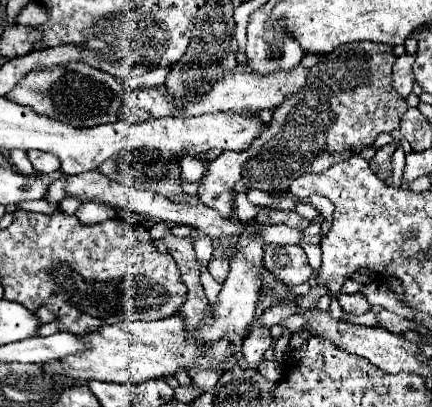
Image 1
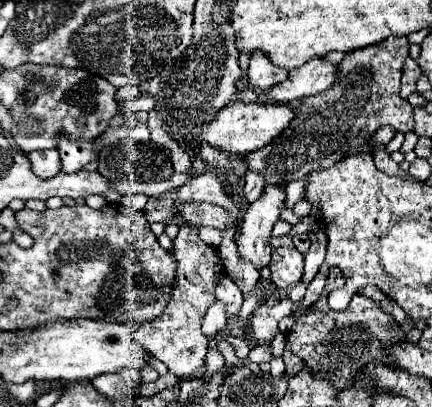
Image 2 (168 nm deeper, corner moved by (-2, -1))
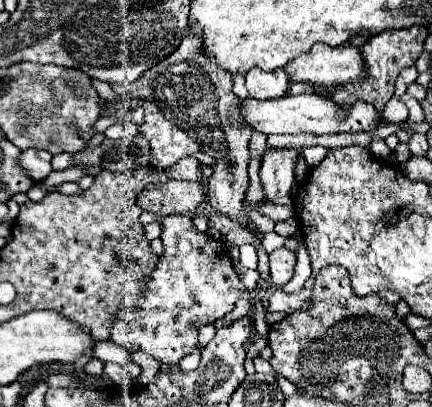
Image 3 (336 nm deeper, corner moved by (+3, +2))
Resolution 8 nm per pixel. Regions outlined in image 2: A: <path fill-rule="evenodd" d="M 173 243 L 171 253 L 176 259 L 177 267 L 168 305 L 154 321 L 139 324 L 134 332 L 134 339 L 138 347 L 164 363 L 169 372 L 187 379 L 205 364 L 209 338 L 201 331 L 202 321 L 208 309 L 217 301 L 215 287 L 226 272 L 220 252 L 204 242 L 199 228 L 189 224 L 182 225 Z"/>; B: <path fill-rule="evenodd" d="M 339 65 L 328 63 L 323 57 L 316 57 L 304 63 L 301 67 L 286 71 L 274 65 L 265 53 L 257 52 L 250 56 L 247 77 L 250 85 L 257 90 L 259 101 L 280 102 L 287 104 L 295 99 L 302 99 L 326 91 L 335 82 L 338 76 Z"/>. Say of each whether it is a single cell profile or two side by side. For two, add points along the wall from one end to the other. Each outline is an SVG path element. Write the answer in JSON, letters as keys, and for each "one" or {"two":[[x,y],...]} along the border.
{"A":"one","B":{"two":[[289,71],[282,81],[274,84],[267,90],[258,92]]}}

